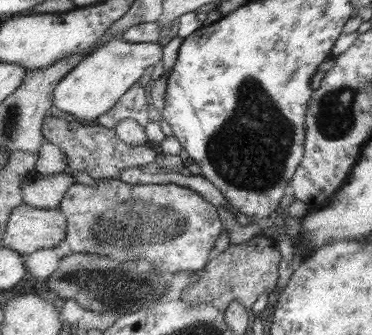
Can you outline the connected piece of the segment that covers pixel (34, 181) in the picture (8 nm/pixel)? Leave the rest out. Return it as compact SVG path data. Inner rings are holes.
M33 171L22 183L22 203L38 209L58 210L66 190L74 183L74 178L66 173L40 178Z

